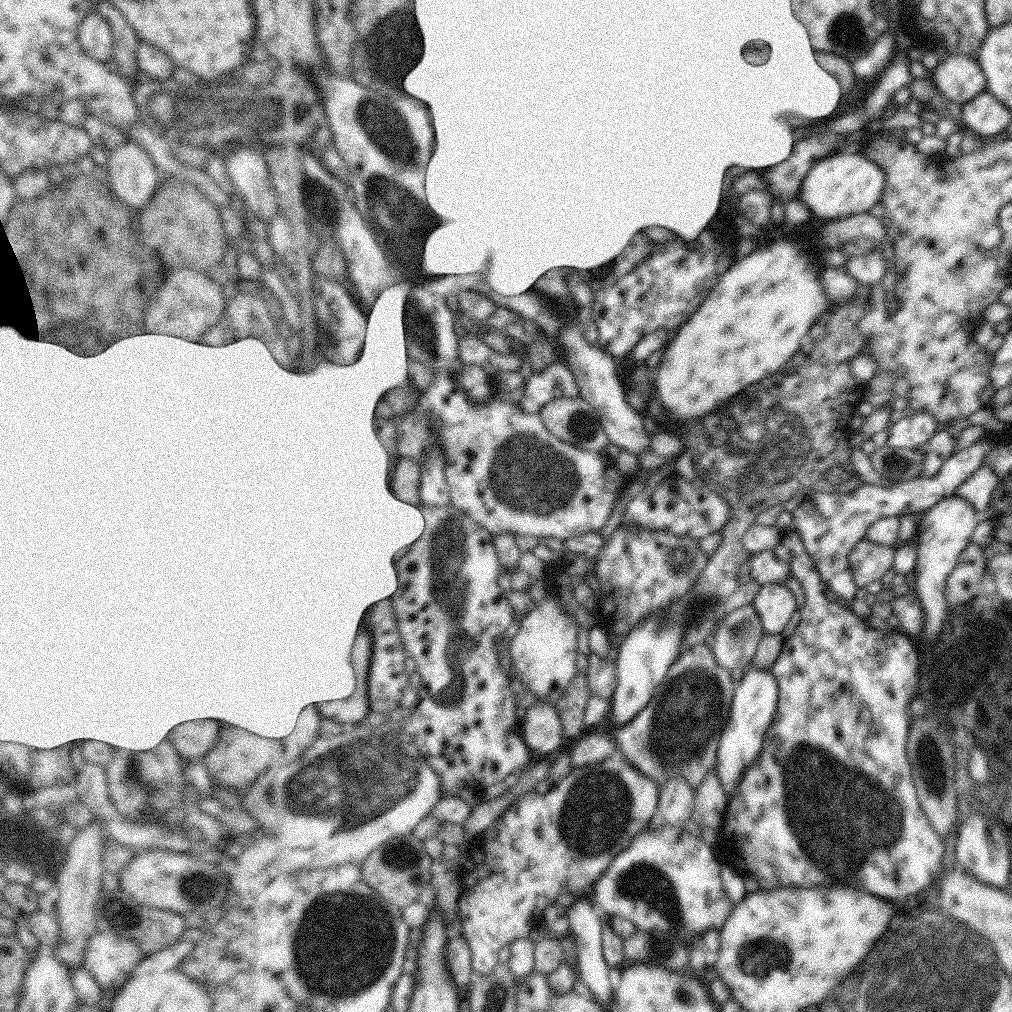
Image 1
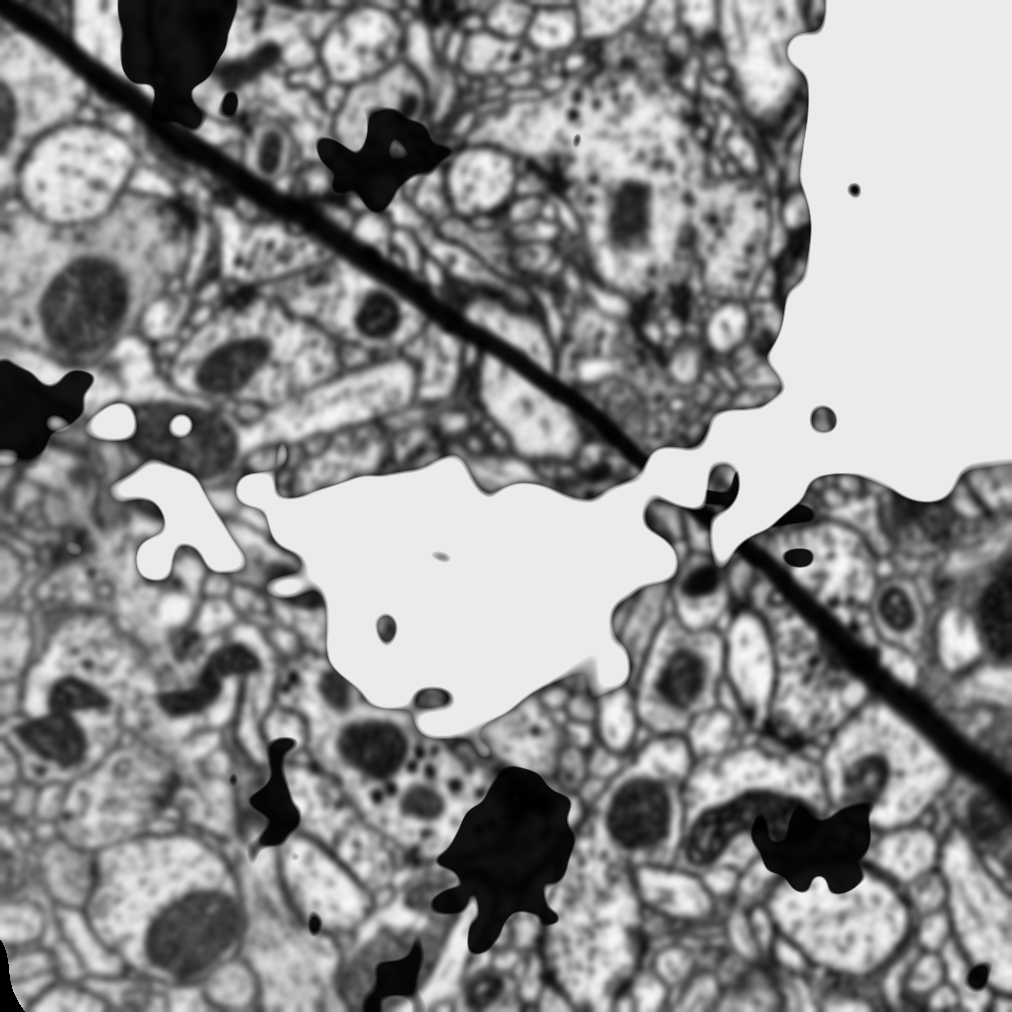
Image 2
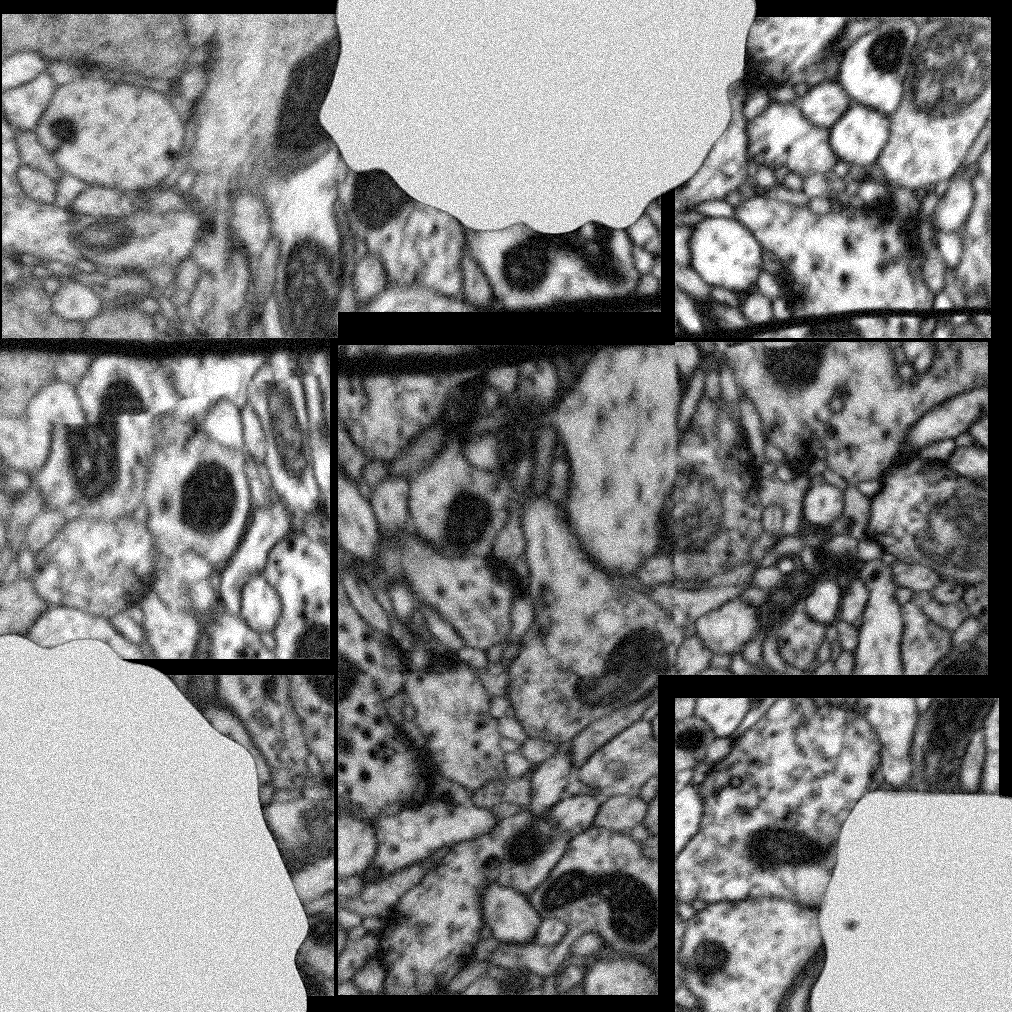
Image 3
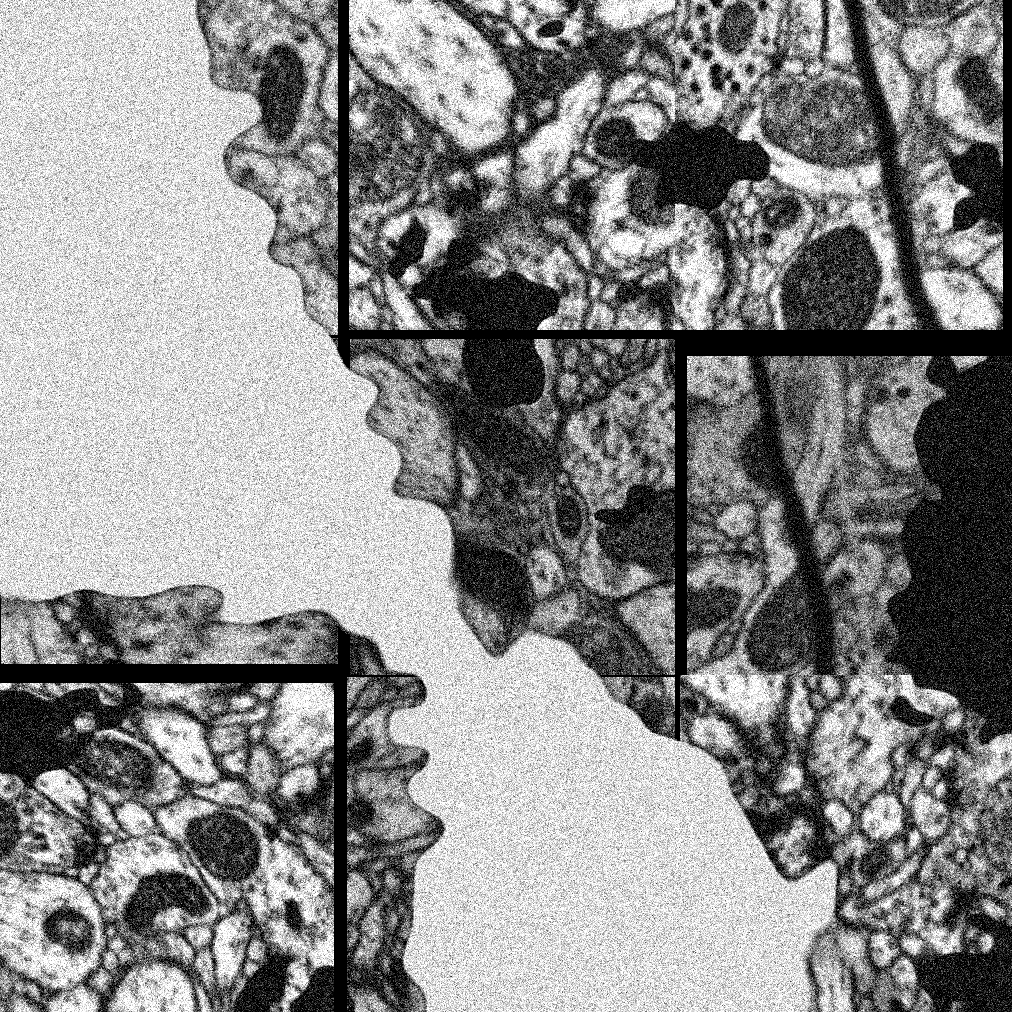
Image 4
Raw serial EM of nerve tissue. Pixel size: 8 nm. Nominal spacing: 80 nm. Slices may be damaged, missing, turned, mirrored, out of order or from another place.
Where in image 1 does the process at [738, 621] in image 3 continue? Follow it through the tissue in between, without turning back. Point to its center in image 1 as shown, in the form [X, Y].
[759, 538]

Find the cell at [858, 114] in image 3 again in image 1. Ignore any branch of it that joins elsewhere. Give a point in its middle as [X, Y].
[987, 117]

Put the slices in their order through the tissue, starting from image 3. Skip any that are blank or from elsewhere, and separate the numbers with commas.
3, 2, 4, 1

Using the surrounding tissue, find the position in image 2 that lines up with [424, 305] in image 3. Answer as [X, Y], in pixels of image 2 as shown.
[309, 399]

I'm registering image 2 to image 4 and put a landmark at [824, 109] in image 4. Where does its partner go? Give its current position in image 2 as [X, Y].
[396, 938]

